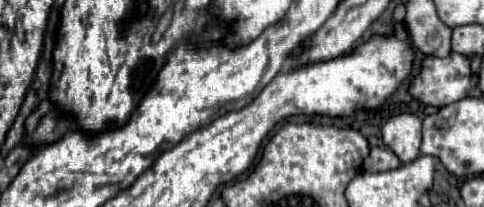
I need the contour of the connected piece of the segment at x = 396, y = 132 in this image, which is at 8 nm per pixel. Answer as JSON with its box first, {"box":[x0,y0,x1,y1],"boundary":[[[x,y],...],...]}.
{"box":[382,113,422,163],"boundary":[[[412,113],[394,115],[382,127],[382,139],[402,163],[410,163],[420,155],[422,121]]]}

